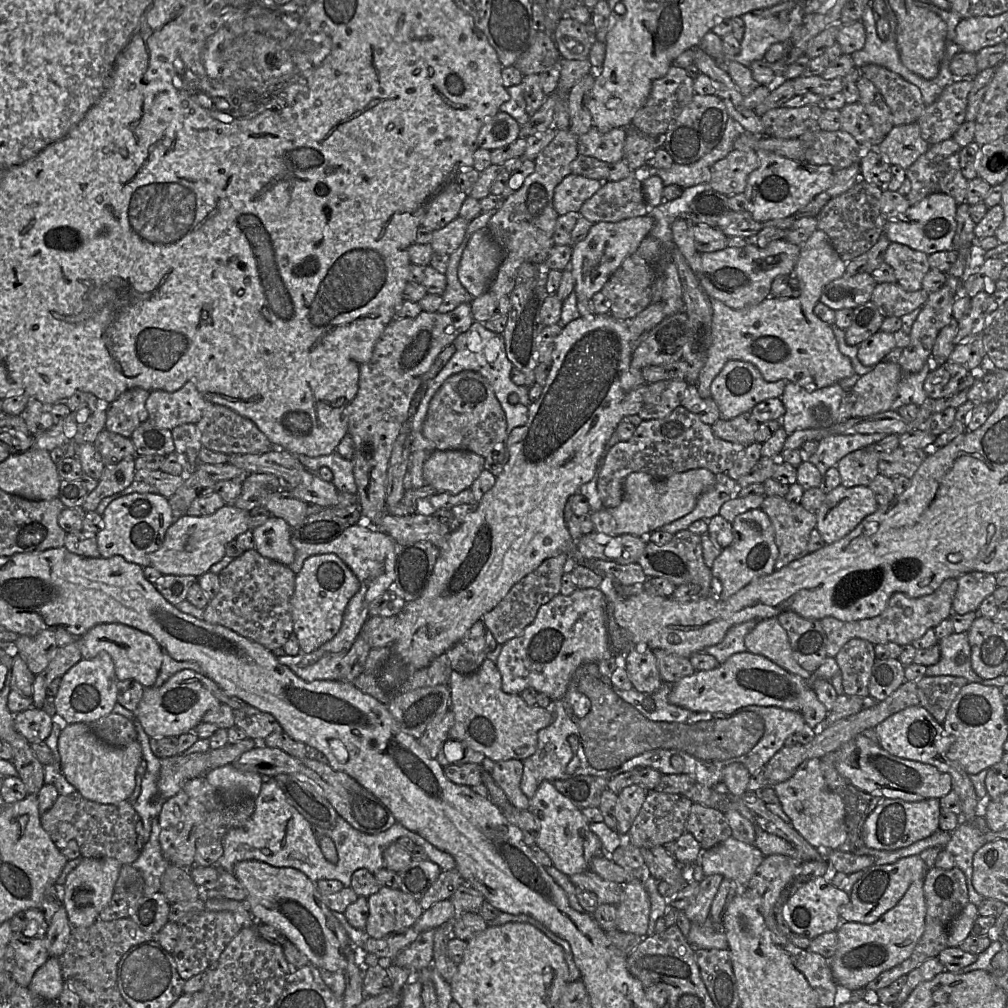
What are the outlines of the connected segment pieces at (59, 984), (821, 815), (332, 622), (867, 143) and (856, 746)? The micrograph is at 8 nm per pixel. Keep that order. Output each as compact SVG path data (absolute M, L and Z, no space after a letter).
M50 956L30 982L28 989L45 1002L56 1002L64 988L60 958Z
M819 758L808 760L792 777L776 784L773 789L793 828L819 853L823 849L838 849L845 842L847 838L844 822L845 805L842 798L826 784Z
M334 553L312 555L304 561L302 569L295 575L290 602L293 633L301 652L313 652L338 633L346 607L359 587L356 575Z
M859 103L847 104L840 110L841 131L849 133L863 149L876 149L871 145L873 139L873 125Z
M859 734L835 751L835 767L838 773L856 788L887 799L907 802L930 798L940 799L952 790L952 778L935 766L900 758L884 750L863 734Z

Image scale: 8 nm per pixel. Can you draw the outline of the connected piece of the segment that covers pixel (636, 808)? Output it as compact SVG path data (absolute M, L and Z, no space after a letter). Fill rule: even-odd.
M637 784L625 787L618 794L616 807L617 828L616 832L626 836L635 821L648 791Z

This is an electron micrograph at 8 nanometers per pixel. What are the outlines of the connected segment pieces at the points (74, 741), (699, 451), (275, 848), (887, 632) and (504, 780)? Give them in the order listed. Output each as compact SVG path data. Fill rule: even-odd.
M87 723L66 725L59 736L60 768L66 780L84 798L101 804L127 801L136 785L137 767L143 759L141 744L134 740L123 747L101 741Z
M680 405L664 418L642 420L629 440L619 441L609 450L597 480L599 497L604 509L617 507L623 499L625 480L633 472L645 472L656 479L664 479L673 474L697 468L708 469L715 475L726 473L744 449L745 447L740 443L732 443L716 437L711 425L705 424L697 415Z
M274 780L261 785L255 798L255 809L244 825L230 829L222 838L223 855L217 868L232 872L236 863L244 860L256 860L273 867L294 868L305 874L309 880L338 880L344 887L351 886L353 873L358 869L367 869L371 873L384 867L384 850L400 837L409 837L416 845L423 847L428 859L436 863L442 870L453 870L456 867L452 855L444 852L396 822L388 830L379 834L366 834L352 827L340 815L332 829L322 829L311 825L287 801L282 790ZM328 836L333 841L337 854L337 863L331 863L322 854L318 839Z
M956 578L946 579L932 594L911 598L908 595L896 592L889 599L886 608L873 618L856 621L841 621L834 617L825 617L820 620L827 637L827 656L835 657L841 647L853 638L861 638L873 645L894 642L900 646L911 644L922 637L930 628L935 628L942 620L949 618L952 613L952 601L957 591Z
M510 759L495 762L490 774L495 783L505 792L512 805L521 810L529 808L529 799L520 788L523 761Z

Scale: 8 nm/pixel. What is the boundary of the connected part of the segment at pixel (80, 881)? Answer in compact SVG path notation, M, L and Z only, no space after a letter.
M83 858L66 877L62 887L62 905L73 928L89 927L110 902L122 864L114 858Z

